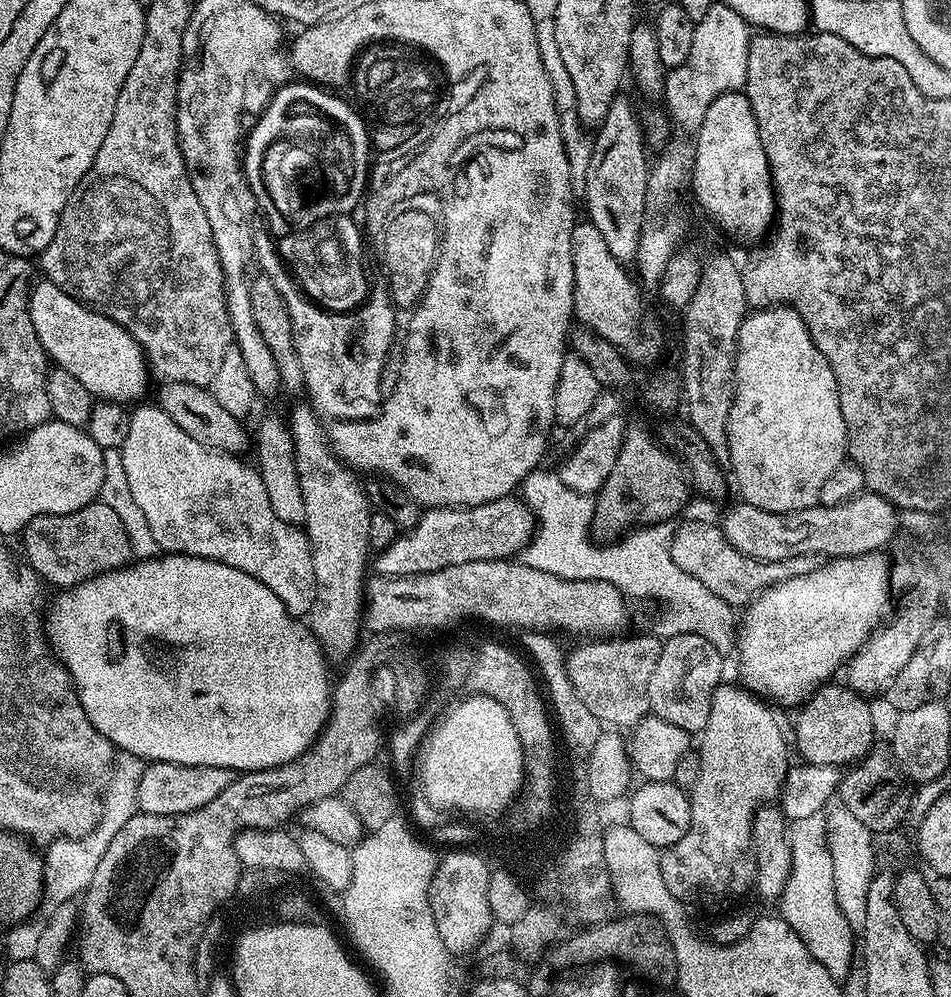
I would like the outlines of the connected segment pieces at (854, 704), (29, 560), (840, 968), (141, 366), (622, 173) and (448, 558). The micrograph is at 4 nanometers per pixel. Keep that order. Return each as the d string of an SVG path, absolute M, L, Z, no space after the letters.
M829 682L824 685L823 688L819 688L817 692L815 692L809 700L804 701L802 707L795 713L796 716L796 746L794 742L794 748L800 751L799 759L806 764L817 764L818 766L830 766L831 764L835 764L837 766L851 766L856 763L856 761L863 758L863 756L867 756L870 749L873 747L872 744L872 708L867 699L860 697L856 692L852 691L851 688L845 686L843 683L836 684L837 682Z
M93 502L82 506L82 510L74 510L70 514L42 514L29 522L23 530L24 556L28 567L49 585L57 584L57 589L73 588L75 584L81 584L83 580L89 580L103 572L109 572L115 568L123 568L133 559L134 553L130 546L130 534L126 534L126 526L122 526L122 518L110 510L103 502Z
M813 818L811 820L798 820L791 825L790 835L790 858L792 865L790 866L790 878L786 882L786 886L782 890L778 901L778 915L781 920L787 922L790 930L794 930L794 934L798 934L798 938L802 938L802 942L806 946L806 950L810 950L810 954L814 954L814 958L818 958L818 962L822 962L822 966L826 966L826 970L830 970L832 977L839 981L844 981L852 972L854 961L858 956L858 940L854 937L854 929L846 922L846 916L842 914L842 910L838 906L838 898L834 898L834 864L830 862L830 850L826 842L826 826L823 819Z
M52 280L41 281L41 284L40 281L33 283L28 294L28 309L38 342L42 342L49 361L74 374L94 398L115 400L123 405L127 405L128 400L143 401L140 399L148 392L150 365L141 344L121 324L81 304Z
M620 94L609 102L604 119L595 132L596 141L592 144L588 169L584 172L584 200L588 203L586 216L602 234L610 254L618 261L632 262L636 258L638 234L644 217L644 195L650 167L649 157L644 157L644 129L638 112L636 116L631 102Z
M515 495L485 504L428 508L413 528L401 531L395 540L375 553L374 572L378 576L417 576L446 570L446 566L462 566L462 562L507 560L523 553L537 527L527 504Z

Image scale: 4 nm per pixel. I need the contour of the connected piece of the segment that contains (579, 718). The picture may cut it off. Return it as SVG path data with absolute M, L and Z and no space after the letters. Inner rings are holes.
M528 630L523 633L523 636L524 648L532 655L532 658L530 657L531 663L542 681L542 688L546 693L547 703L554 713L554 720L558 725L559 735L561 737L564 735L564 744L574 755L580 756L580 758L588 757L592 752L594 742L598 742L602 725L598 718L594 718L594 714L590 714L590 710L584 705L582 698L578 698L578 694L574 694L574 686L568 680L566 671L565 649L560 649L560 644L556 641L559 639L547 632ZM542 679L544 679L544 682Z

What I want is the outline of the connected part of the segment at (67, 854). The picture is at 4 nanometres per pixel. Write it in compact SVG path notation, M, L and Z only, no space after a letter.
M125 755L119 759L116 766L116 773L110 779L107 789L101 799L104 815L100 819L100 824L90 836L60 837L53 840L47 847L44 856L44 890L45 897L51 899L51 903L57 904L68 899L79 897L88 889L93 881L94 872L98 868L98 863L102 860L106 847L110 846L114 835L125 826L139 811L138 783L141 782L141 774L145 765L139 757Z

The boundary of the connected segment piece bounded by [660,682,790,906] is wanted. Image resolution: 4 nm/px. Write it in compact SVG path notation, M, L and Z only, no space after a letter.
M721 682L714 690L710 702L710 718L706 718L706 726L698 736L698 740L700 740L700 773L696 776L696 785L690 788L690 799L692 801L690 806L690 830L677 844L663 849L660 857L660 873L670 890L670 894L674 894L674 898L678 898L680 903L685 906L693 906L692 904L720 904L723 900L732 900L735 896L742 895L747 888L749 891L753 887L756 879L756 860L752 857L752 819L760 805L775 801L779 797L780 787L790 767L790 759L788 760L788 748L790 752L790 746L789 743L787 746L784 742L784 732L780 729L780 724L776 721L776 716L771 710L773 711L765 701L758 696L753 696L747 688L739 683L728 684L728 682Z

